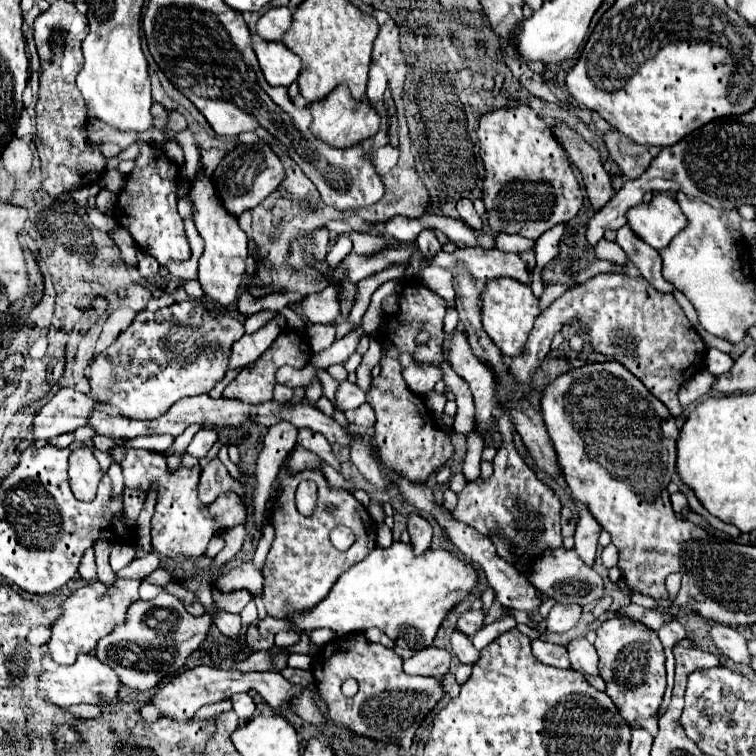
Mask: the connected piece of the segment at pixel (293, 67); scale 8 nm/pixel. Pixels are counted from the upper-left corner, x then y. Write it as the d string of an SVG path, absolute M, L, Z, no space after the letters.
M261 40L253 44L253 50L257 54L263 76L271 86L289 86L293 80L297 80L301 70L301 60L281 42Z

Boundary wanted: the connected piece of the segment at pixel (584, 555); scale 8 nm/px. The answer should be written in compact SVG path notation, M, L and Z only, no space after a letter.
M581 506L579 510L579 524L575 530L575 550L586 565L592 567L596 559L597 538L601 532L601 524L589 516L589 510Z

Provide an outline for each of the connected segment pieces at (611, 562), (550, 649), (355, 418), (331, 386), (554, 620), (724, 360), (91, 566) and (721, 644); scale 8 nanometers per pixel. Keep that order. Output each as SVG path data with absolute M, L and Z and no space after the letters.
M609 544L607 548L603 548L601 558L603 558L603 566L605 566L605 568L617 566L617 548L615 548L613 544Z
M535 638L531 642L533 646L533 654L539 662L543 664L549 664L549 666L555 666L555 668L569 668L569 658L567 658L567 650L565 646L561 644L553 644L553 642L547 642L543 638Z
M361 404L361 408L349 410L345 412L345 416L351 424L357 424L357 426L373 426L373 420L375 420L375 412L373 408L369 408L369 404Z
M319 369L318 370L318 378L321 382L323 394L332 402L334 403L335 399L335 392L339 385L339 383L332 378L326 370Z
M555 604L547 618L547 630L549 632L567 632L579 622L579 618L581 618L579 604Z
M709 348L707 350L707 368L711 370L711 374L721 376L721 374L729 372L731 366L733 366L733 360L731 360L729 354L719 352L717 348Z
M87 550L87 552L85 552L85 556L83 556L83 560L81 560L81 566L79 566L79 574L81 574L81 578L85 578L85 580L89 580L89 582L97 578L95 554L93 554L93 550Z
M713 624L709 630L713 642L717 644L717 648L721 650L721 654L725 654L727 658L731 658L737 664L749 666L749 660L753 658L747 650L747 640L743 638L743 634L735 628L729 626L721 626L721 624Z

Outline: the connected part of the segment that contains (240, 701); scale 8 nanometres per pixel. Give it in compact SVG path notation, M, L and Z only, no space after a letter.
M241 692L241 694L233 694L231 696L231 702L233 702L233 710L237 712L239 720L249 720L255 712L255 702L249 694Z

